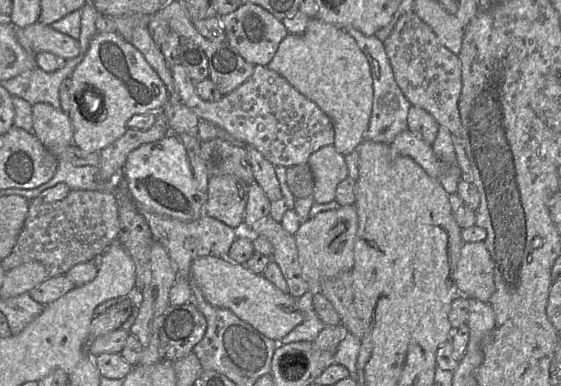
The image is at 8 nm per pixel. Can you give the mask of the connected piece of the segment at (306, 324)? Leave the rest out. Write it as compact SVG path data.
M310 288L297 299L298 308L303 314L303 321L280 341L276 341L278 346L300 341L313 342L326 327L314 310L313 297L315 294L315 289Z

